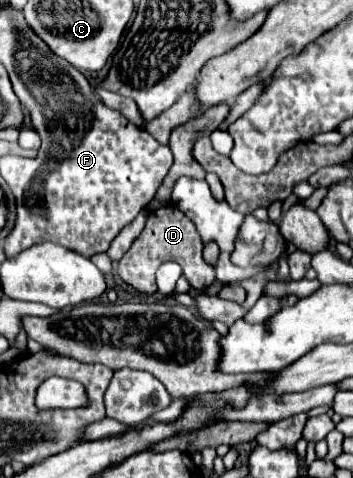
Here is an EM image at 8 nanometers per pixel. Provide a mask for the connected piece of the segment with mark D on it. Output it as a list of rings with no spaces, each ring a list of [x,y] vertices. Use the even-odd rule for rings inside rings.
[[[173,205],[159,207],[147,217],[143,233],[137,237],[137,241],[131,245],[131,249],[119,261],[117,275],[123,283],[131,285],[137,291],[155,293],[157,291],[155,271],[165,261],[175,261],[181,265],[183,275],[185,275],[187,283],[191,285],[191,289],[205,291],[215,283],[215,269],[209,263],[205,263],[205,259],[203,259],[203,243],[201,243],[201,237],[197,233],[193,221]]]

